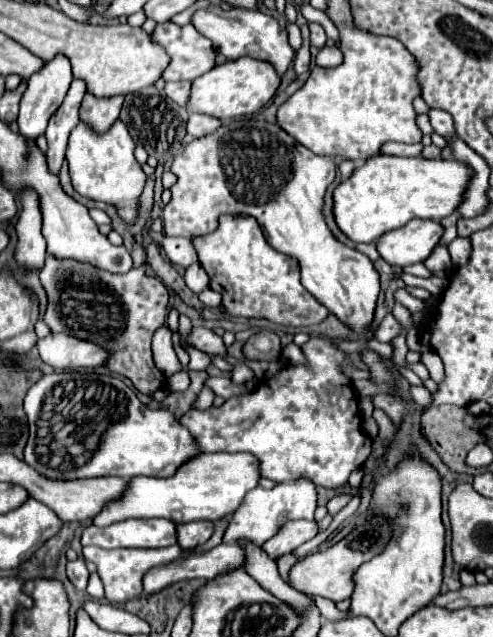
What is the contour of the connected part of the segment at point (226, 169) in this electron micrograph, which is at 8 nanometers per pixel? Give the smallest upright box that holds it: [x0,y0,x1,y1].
[163,119,379,339]

